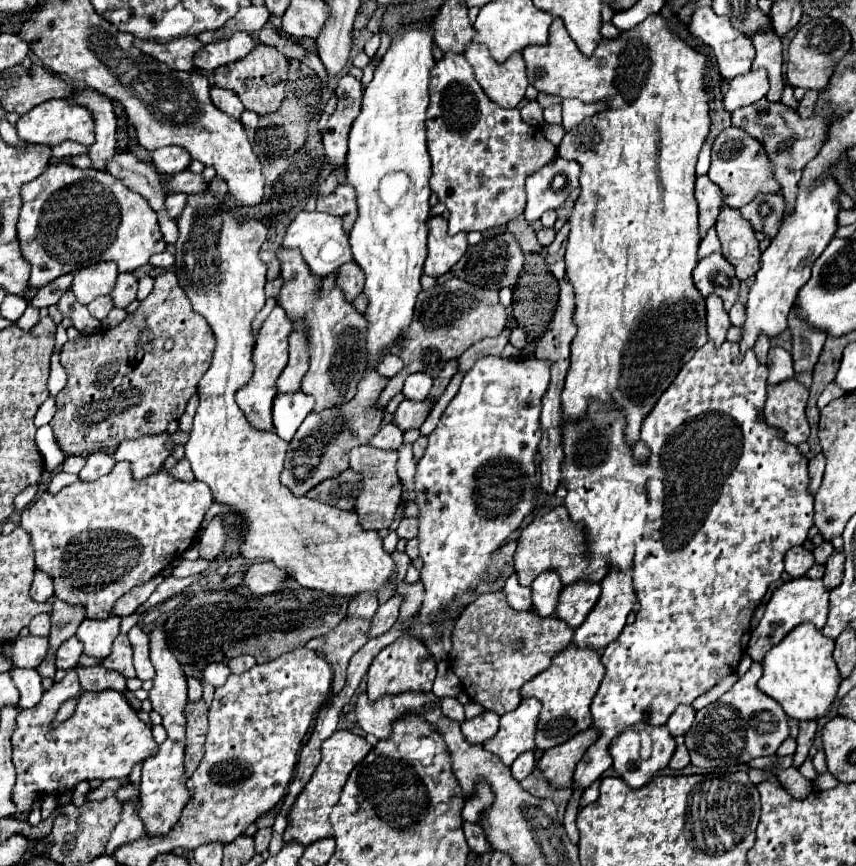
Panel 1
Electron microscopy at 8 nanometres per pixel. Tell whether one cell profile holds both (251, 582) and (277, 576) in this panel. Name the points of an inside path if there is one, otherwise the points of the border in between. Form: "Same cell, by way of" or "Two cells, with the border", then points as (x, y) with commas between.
Same cell, by way of (262, 584)

